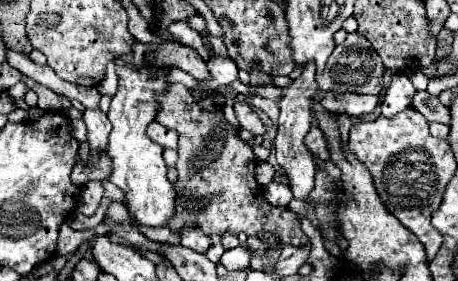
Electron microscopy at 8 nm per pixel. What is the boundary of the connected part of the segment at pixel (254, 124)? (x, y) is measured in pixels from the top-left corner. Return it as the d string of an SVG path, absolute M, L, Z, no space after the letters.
M235 101L233 103L233 109L235 109L235 115L237 115L237 121L243 129L251 131L253 135L263 135L265 133L265 127L259 119L259 115L249 107L247 101Z

